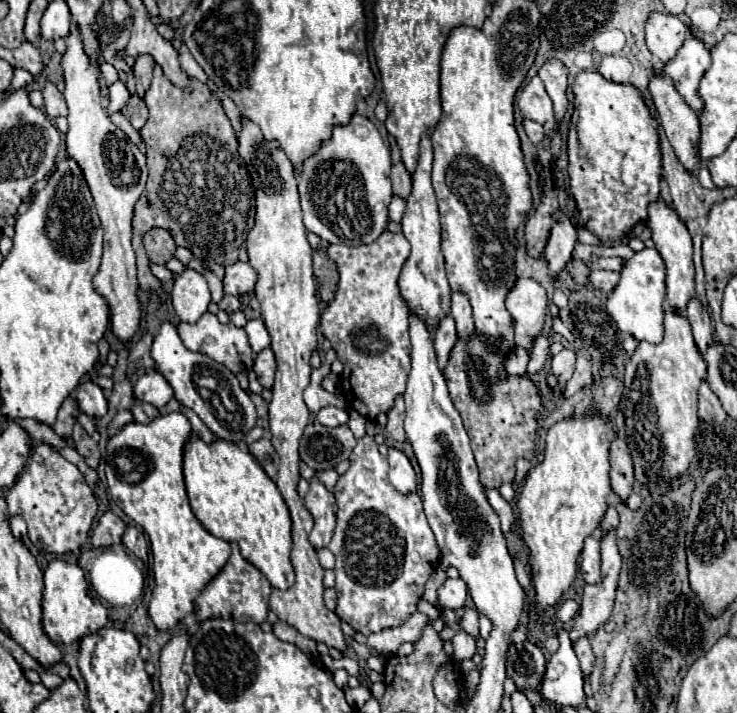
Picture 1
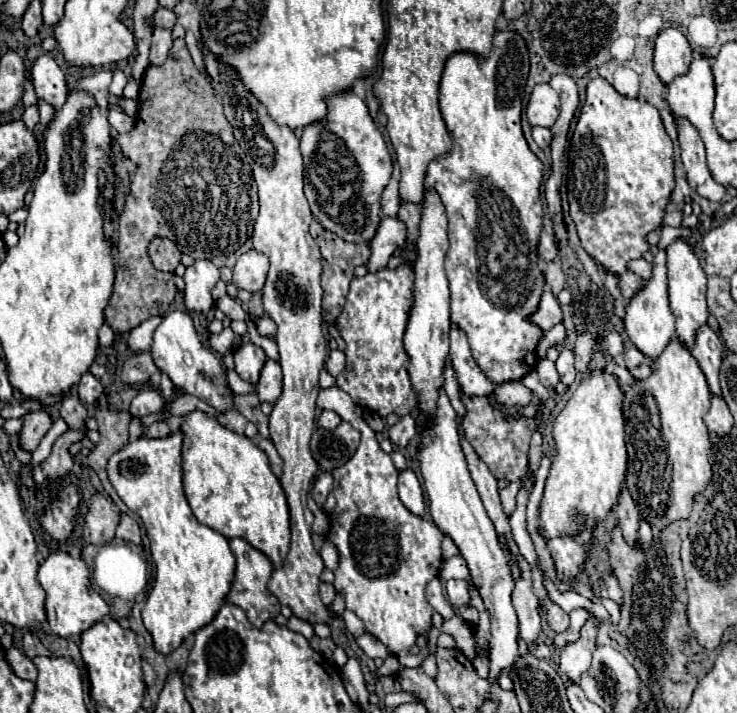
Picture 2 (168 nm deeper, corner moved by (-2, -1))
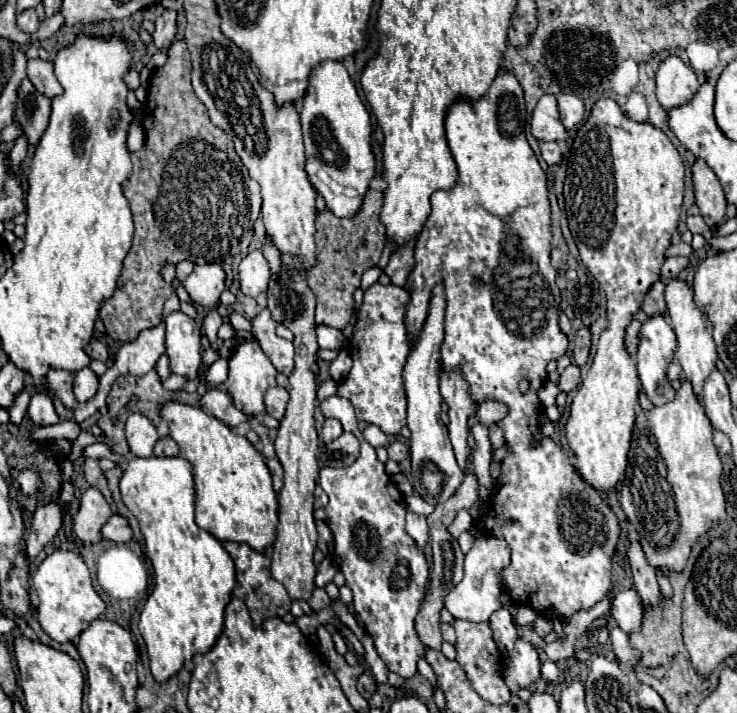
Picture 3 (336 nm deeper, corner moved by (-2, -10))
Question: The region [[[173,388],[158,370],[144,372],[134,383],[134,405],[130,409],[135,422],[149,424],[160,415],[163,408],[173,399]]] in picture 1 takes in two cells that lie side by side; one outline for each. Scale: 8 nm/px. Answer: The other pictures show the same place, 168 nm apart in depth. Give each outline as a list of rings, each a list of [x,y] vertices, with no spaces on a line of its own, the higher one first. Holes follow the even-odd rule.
[[[158,370],[141,373],[134,383],[134,398],[153,405],[157,410],[163,411],[173,397],[173,388]]]
[[[136,399],[134,400],[134,405],[132,405],[130,411],[133,413],[135,422],[142,424],[149,424],[150,421],[153,421],[153,419],[157,418],[157,416],[162,412],[157,410],[156,407],[153,407],[153,405]]]

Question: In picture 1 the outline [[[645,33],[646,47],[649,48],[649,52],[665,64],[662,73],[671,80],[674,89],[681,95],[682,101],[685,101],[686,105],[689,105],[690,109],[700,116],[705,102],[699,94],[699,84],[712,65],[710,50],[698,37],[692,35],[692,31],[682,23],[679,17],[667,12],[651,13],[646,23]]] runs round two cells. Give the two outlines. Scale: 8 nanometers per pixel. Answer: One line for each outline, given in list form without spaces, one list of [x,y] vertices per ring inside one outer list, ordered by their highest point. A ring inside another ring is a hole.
[[[667,12],[651,13],[646,23],[645,33],[646,47],[649,48],[649,52],[664,64],[670,63],[677,56],[685,39],[692,35],[692,31],[679,17]]]
[[[690,35],[685,39],[677,56],[664,65],[665,69],[662,72],[671,80],[682,101],[685,101],[698,116],[705,107],[705,102],[699,94],[699,84],[710,65],[710,50],[698,37]]]

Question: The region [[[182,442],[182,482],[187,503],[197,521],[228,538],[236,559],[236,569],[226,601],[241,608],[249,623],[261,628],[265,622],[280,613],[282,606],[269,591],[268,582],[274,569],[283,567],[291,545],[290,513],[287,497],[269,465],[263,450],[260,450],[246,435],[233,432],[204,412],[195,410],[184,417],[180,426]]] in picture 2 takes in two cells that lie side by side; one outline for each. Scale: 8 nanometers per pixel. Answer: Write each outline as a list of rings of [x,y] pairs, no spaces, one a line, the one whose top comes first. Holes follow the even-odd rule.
[[[200,410],[187,414],[180,428],[180,432],[183,432],[183,489],[197,521],[225,538],[243,538],[252,548],[265,554],[274,569],[283,567],[291,545],[289,505],[280,479],[271,471],[265,452],[246,435],[229,430]]]
[[[243,538],[228,539],[229,545],[236,559],[236,569],[226,601],[241,608],[249,623],[261,628],[265,622],[272,620],[280,613],[282,606],[276,596],[269,591],[268,582],[273,574],[274,568],[265,554],[252,548]]]

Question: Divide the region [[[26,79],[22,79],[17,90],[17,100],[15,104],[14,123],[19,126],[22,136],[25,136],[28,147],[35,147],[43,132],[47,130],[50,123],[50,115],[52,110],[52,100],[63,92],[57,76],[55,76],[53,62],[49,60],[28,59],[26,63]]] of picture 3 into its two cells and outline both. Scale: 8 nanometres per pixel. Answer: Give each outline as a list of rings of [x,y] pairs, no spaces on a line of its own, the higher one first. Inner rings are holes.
[[[39,56],[36,59],[28,59],[26,75],[34,87],[51,100],[63,92],[59,80],[55,76],[53,62],[49,60],[40,59]]]
[[[26,78],[19,83],[15,104],[14,123],[25,136],[28,147],[35,147],[50,123],[52,100],[34,87]]]

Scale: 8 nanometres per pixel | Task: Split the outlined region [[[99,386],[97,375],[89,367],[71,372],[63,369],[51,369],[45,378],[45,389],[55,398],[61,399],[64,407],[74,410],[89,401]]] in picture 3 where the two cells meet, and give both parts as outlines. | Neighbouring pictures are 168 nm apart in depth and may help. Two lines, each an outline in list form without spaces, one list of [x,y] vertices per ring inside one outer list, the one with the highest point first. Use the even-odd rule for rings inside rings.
[[[88,366],[83,367],[83,369],[74,372],[72,386],[76,401],[78,401],[79,405],[82,405],[89,401],[97,392],[99,379]]]
[[[51,369],[45,378],[45,389],[52,392],[55,398],[61,399],[64,407],[74,410],[79,406],[73,393],[74,372],[63,369]]]

